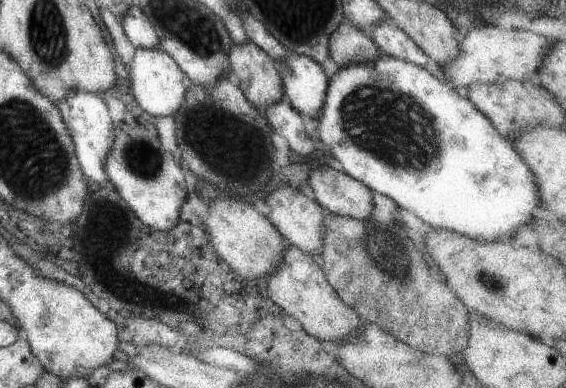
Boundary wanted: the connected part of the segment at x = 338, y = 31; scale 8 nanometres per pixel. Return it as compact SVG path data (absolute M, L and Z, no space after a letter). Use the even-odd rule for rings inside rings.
M347 20L341 22L329 36L328 50L329 57L339 68L375 62L381 54L372 38L367 38L360 28L355 28Z

